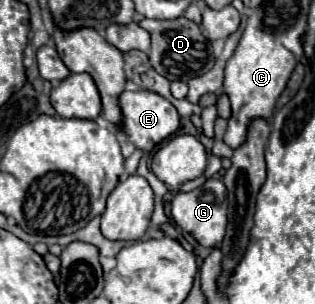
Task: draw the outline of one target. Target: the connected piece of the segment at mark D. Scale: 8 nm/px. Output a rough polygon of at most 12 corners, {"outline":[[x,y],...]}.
{"outline":[[187,17],[141,19],[149,63],[187,83],[213,63],[211,41]]}

